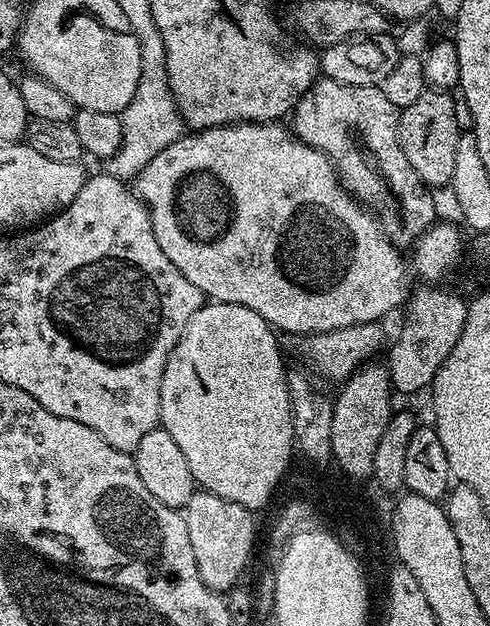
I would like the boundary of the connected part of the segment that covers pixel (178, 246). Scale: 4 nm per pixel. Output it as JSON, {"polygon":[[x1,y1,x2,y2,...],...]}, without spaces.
{"polygon":[[280,121,275,122,239,122,231,126,212,126,210,130,198,130,196,132,182,133,181,138,175,140,169,147,163,148,146,166,137,174,135,178,136,193,139,195,145,207,149,209,149,219,151,220,151,228,155,232,155,240,159,244,159,248,163,248,163,253,167,255,167,260,171,260,171,264,175,264,175,268,179,268,179,272,183,272,183,276,187,276,187,280,191,280,191,284,195,284,195,288,199,288,206,299,214,302,226,302,227,304,239,304,243,308,251,308,251,312,259,312,259,316,263,316,263,320,267,320,274,331,285,334,305,334,304,336,312,336,322,334,323,332,331,332,332,330,342,330,348,326,358,326,364,322,380,323,381,318,385,318,393,309,404,307,411,293,411,285,409,286,409,270,405,267,405,262,401,259,402,251,390,242,389,238,381,230,381,224,376,217,362,203,358,202,348,190,341,184,340,178,337,176,337,167,323,153,322,150,311,148,303,140,299,140,296,134,288,125,282,124]]}

